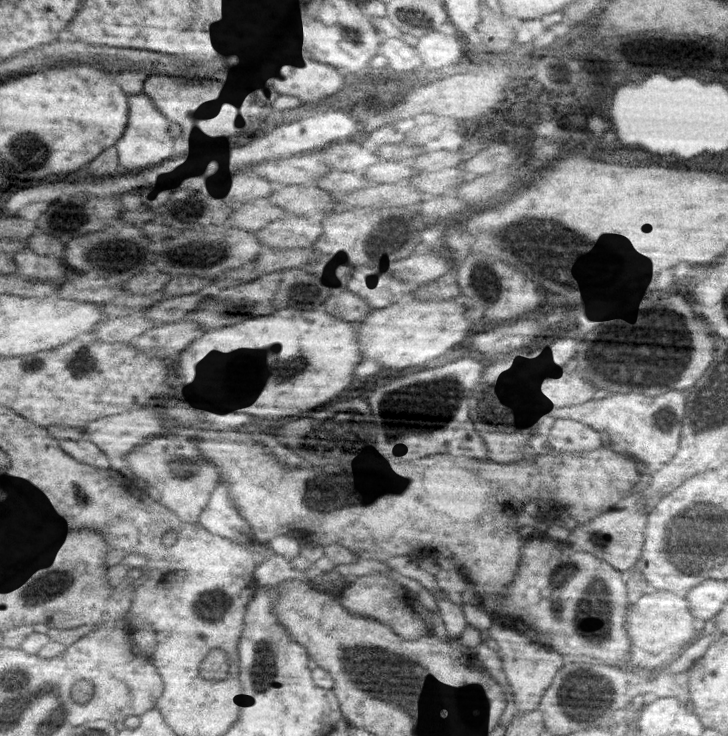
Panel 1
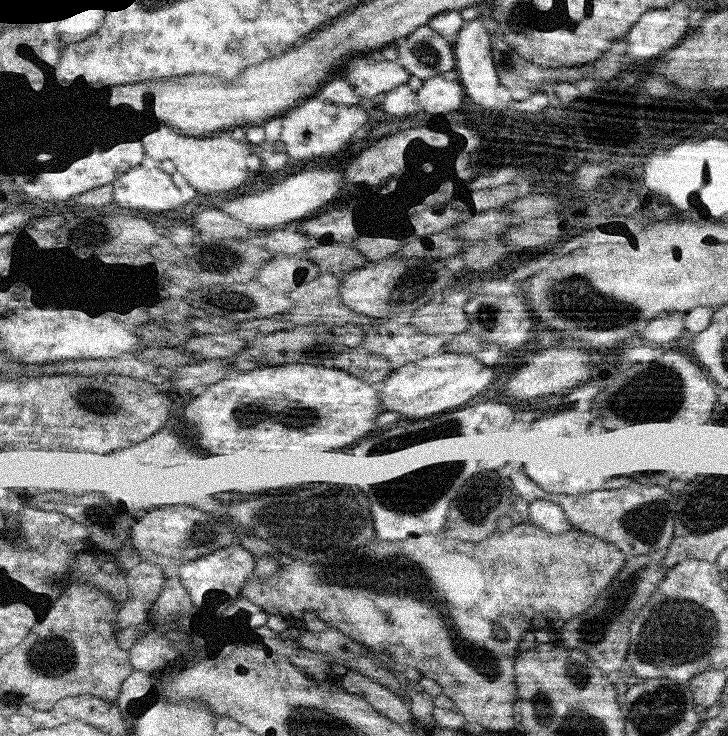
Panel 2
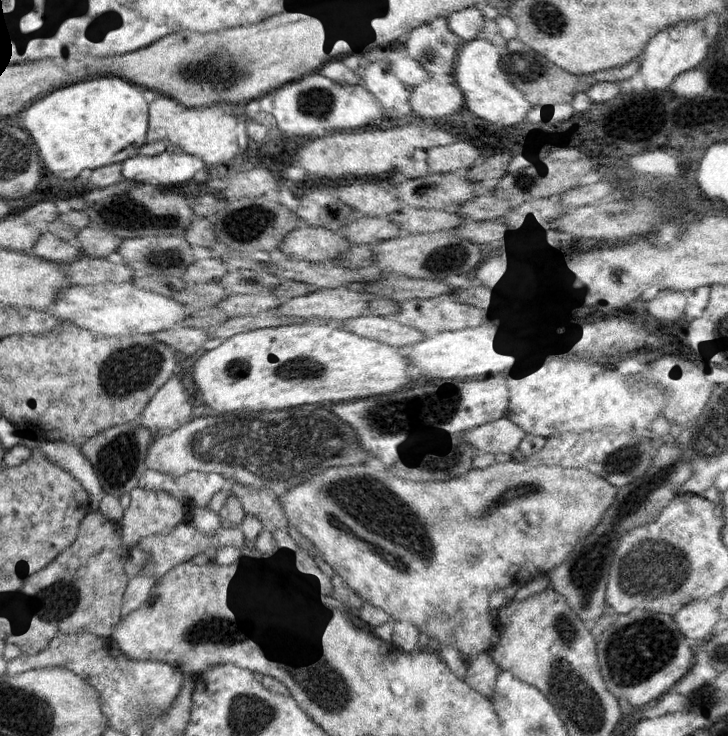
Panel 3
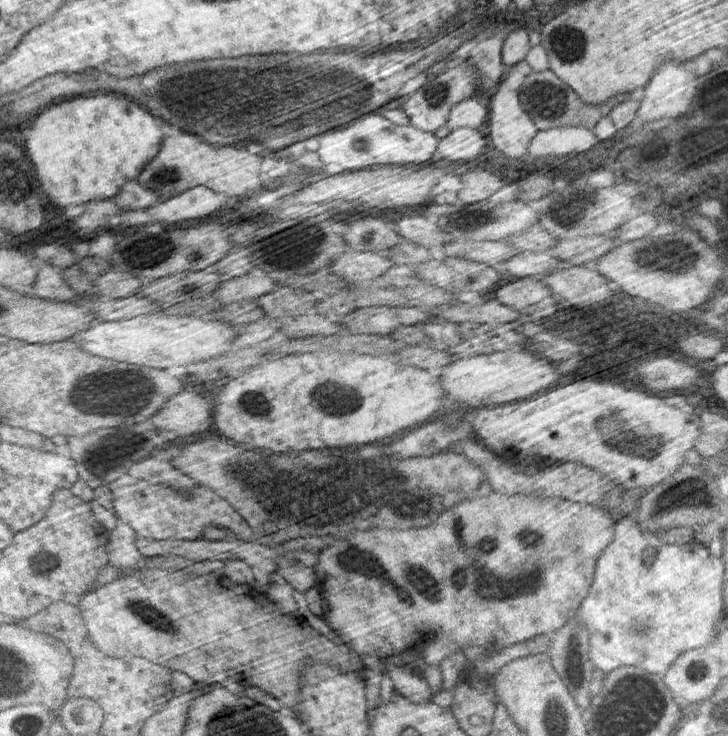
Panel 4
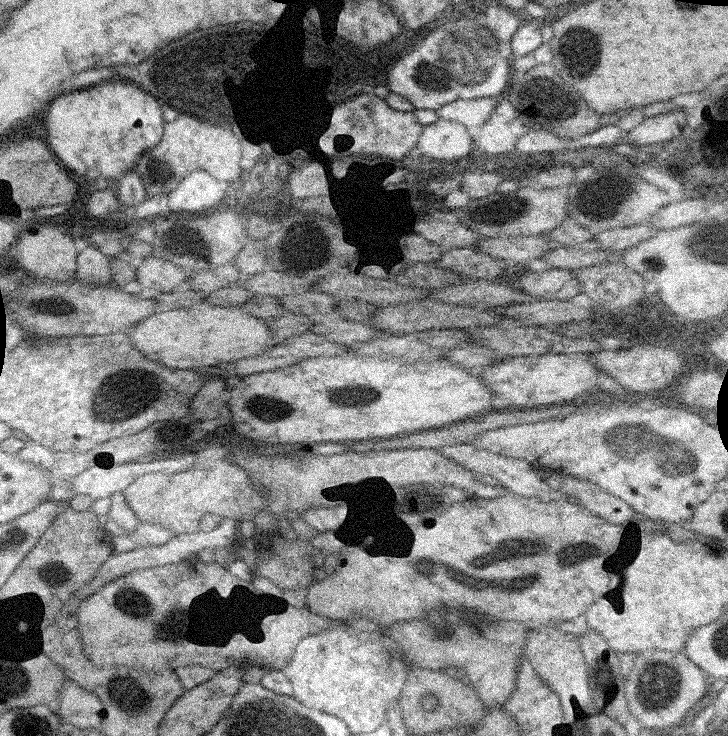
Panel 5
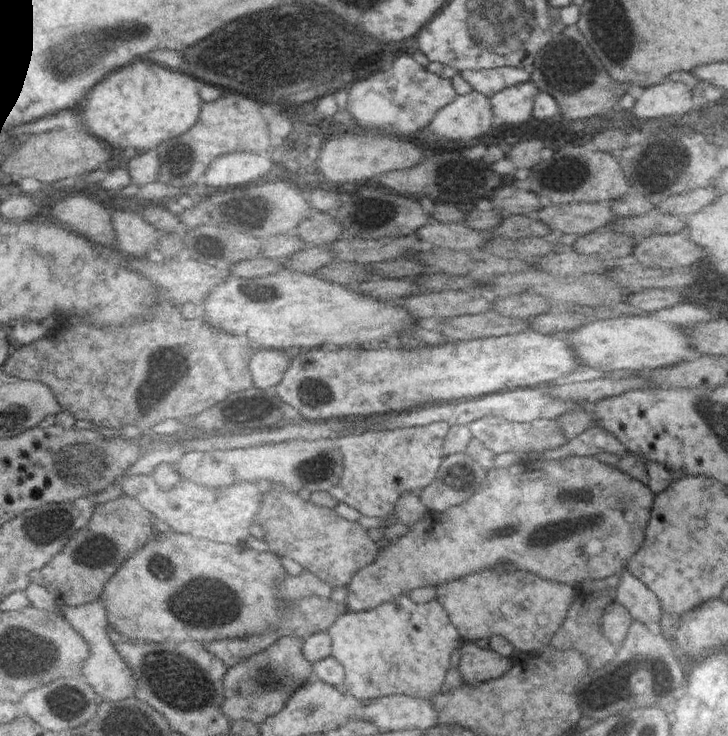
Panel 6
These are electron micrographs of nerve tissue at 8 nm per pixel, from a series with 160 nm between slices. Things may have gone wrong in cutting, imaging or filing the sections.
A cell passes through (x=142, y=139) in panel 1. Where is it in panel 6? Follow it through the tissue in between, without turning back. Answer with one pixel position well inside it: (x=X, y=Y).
(x=236, y=170)

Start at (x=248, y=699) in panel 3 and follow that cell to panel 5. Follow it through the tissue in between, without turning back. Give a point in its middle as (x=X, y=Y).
(x=262, y=726)

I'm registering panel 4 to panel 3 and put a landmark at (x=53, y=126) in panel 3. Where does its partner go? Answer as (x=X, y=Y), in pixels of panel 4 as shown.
(x=51, y=145)

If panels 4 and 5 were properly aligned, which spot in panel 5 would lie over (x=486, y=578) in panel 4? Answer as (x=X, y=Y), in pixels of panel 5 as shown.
(x=505, y=566)

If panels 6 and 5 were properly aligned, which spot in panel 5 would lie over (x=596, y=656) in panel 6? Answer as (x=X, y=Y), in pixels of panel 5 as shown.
(x=557, y=689)

